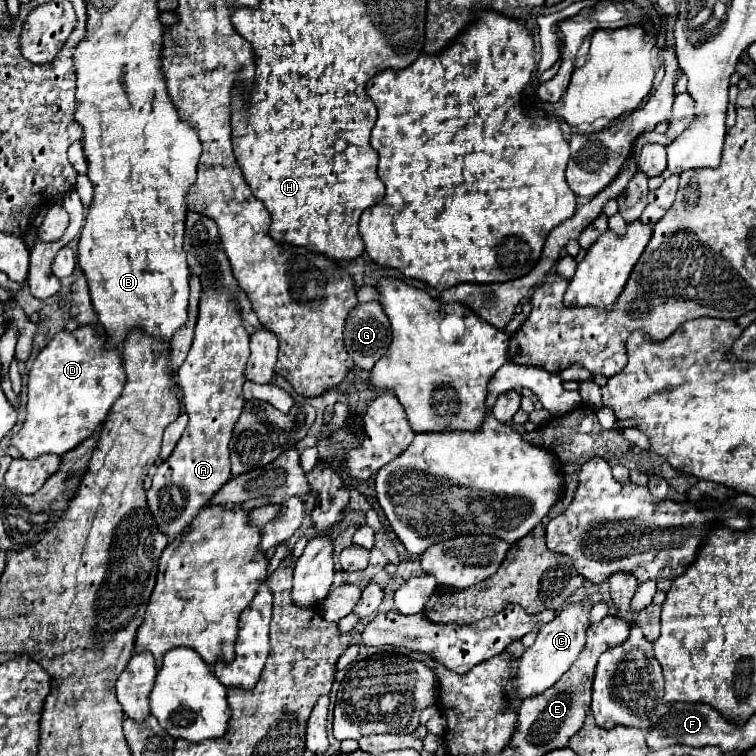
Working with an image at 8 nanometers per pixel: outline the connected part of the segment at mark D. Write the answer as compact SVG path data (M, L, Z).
M90 323L78 327L74 333L56 333L38 353L28 373L28 417L18 433L10 437L10 445L16 447L24 459L36 459L44 453L64 455L90 437L106 419L112 403L122 393L126 375L120 353L116 349L104 351L102 341L106 341L104 329L100 323Z

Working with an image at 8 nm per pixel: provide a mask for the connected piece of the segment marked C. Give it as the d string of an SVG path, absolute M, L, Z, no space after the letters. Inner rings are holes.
M586 597L578 603L570 603L550 623L542 625L534 645L526 649L526 653L520 657L520 663L518 663L516 689L518 689L520 699L546 691L564 675L564 671L570 669L570 665L576 661L576 657L582 653L582 647L586 645L586 629L590 623L590 611L592 611L592 599Z

